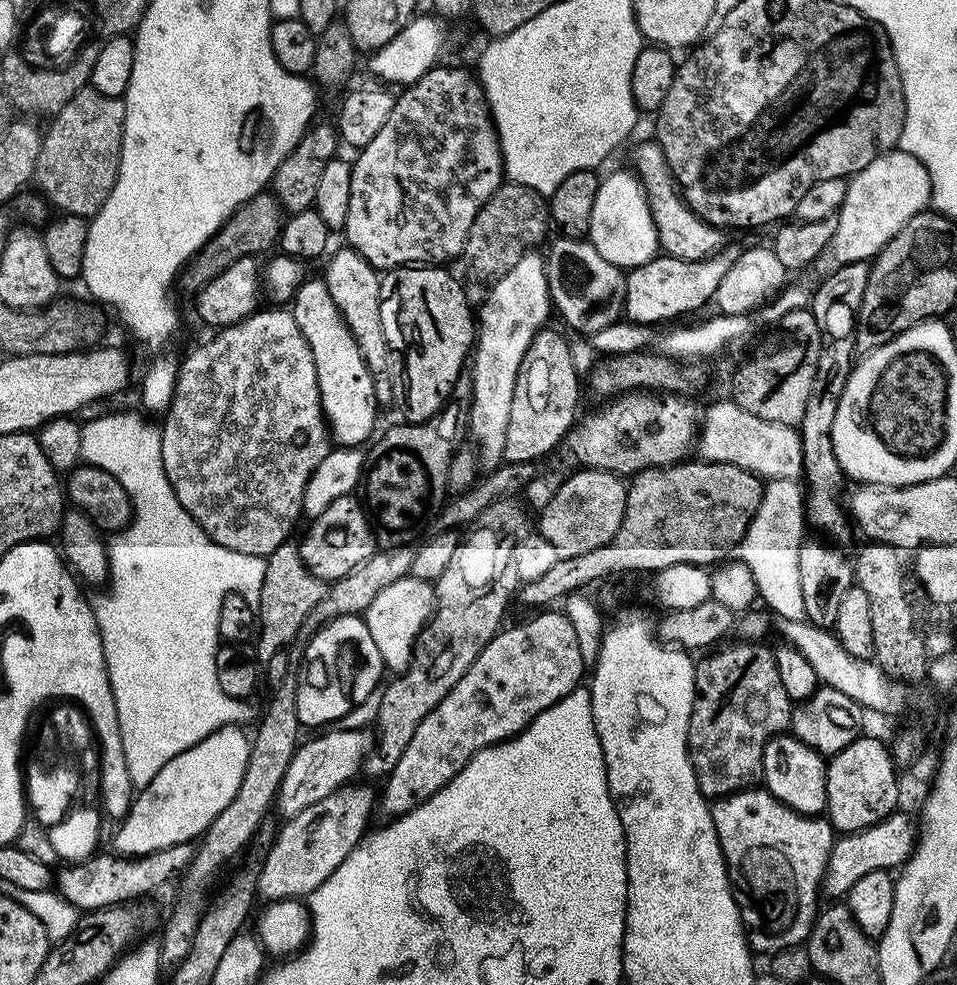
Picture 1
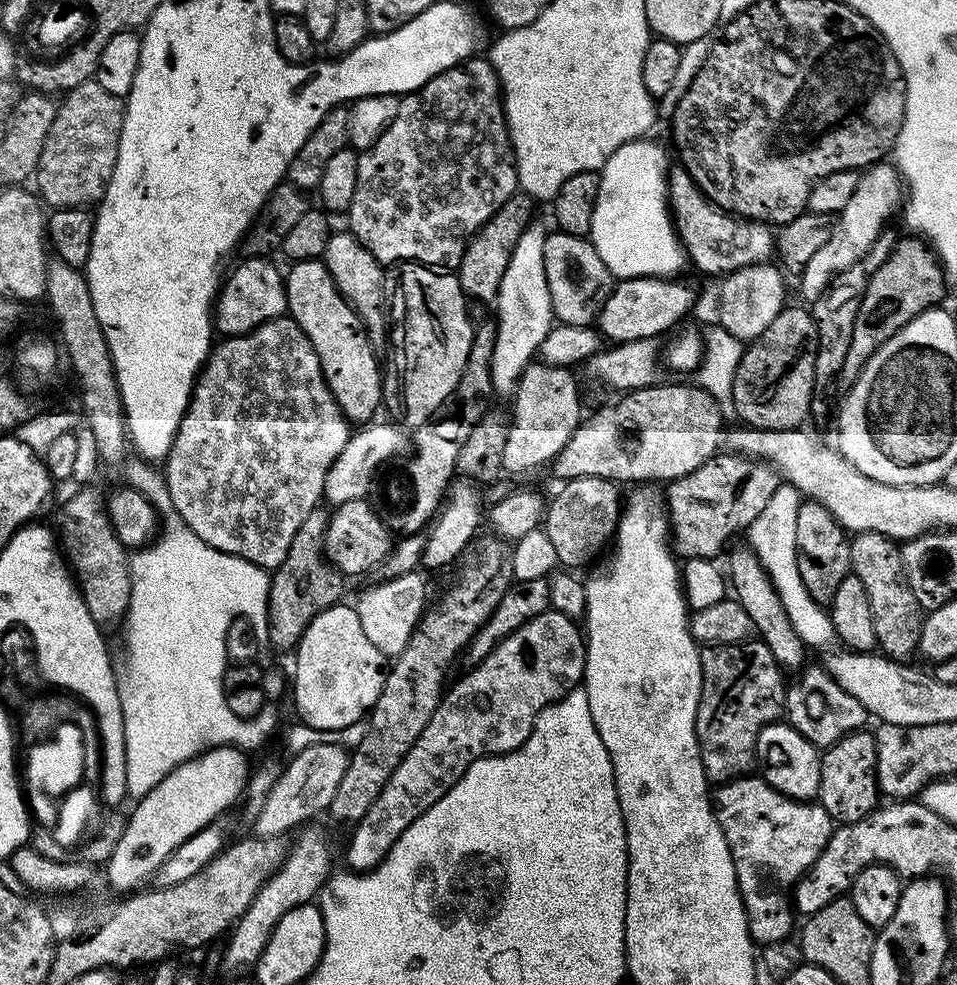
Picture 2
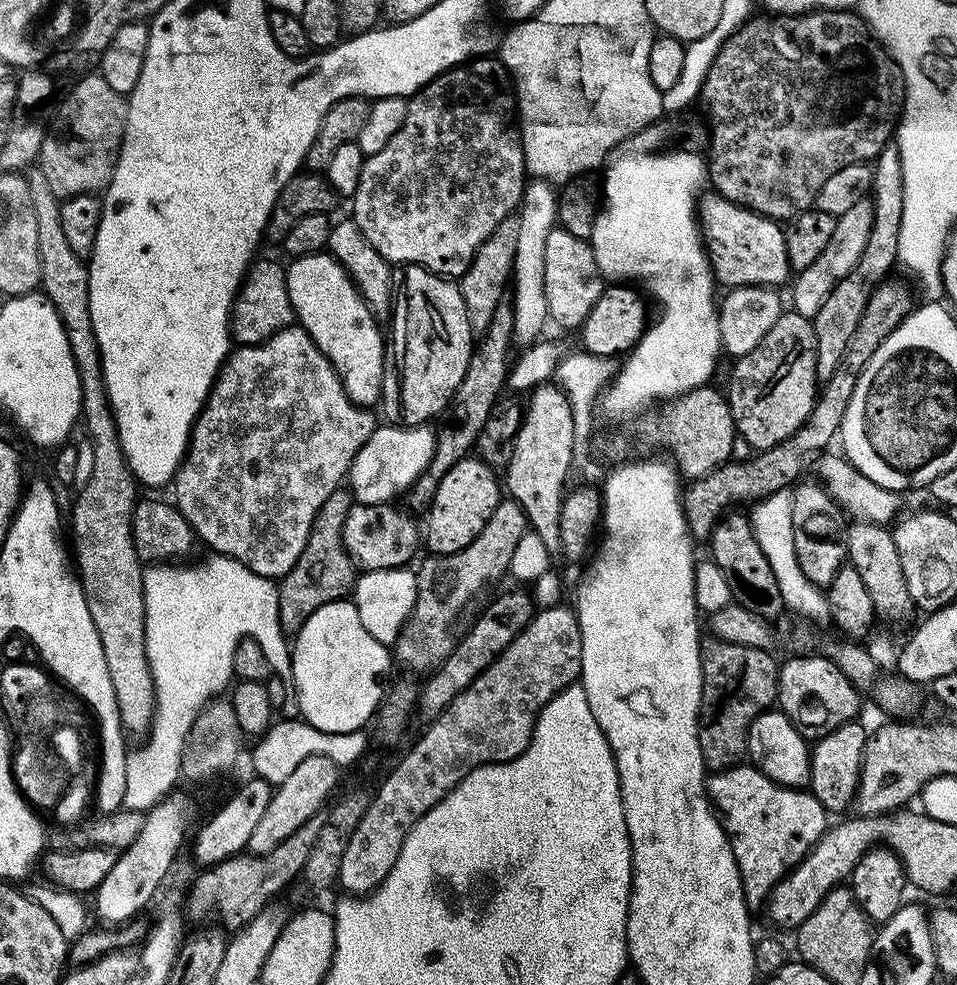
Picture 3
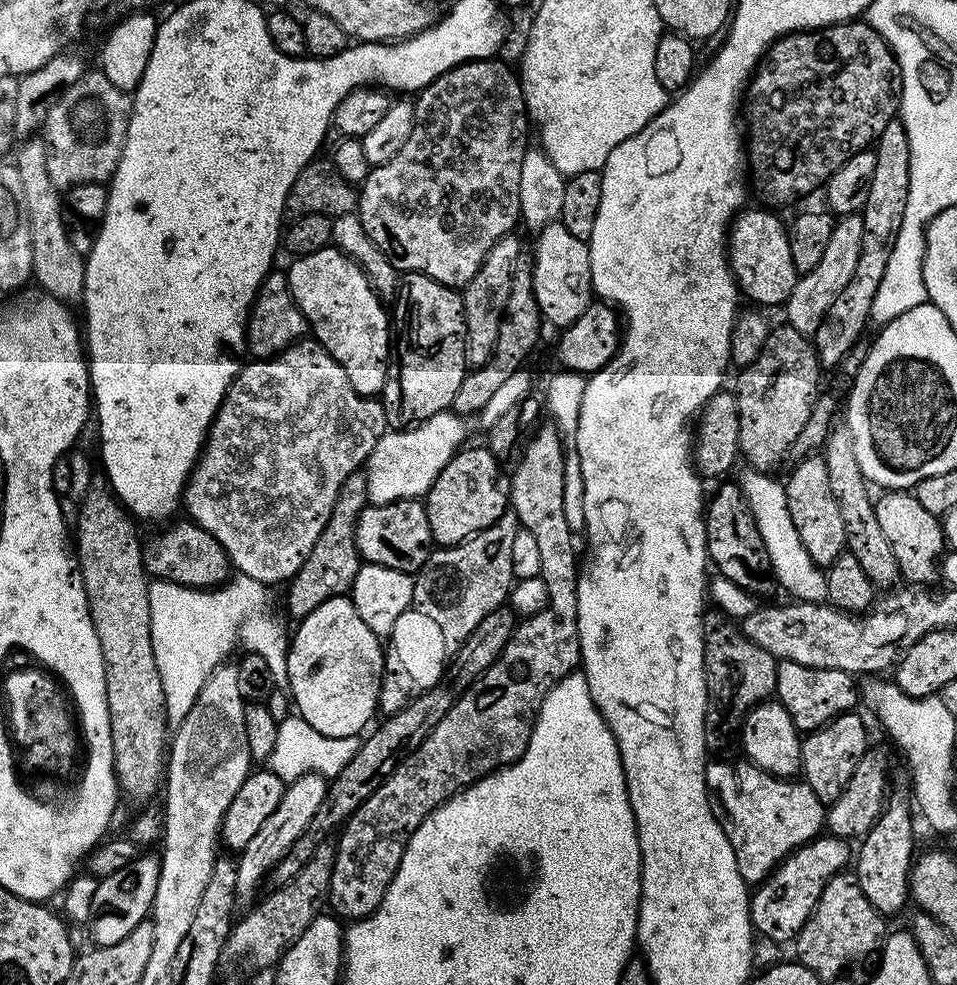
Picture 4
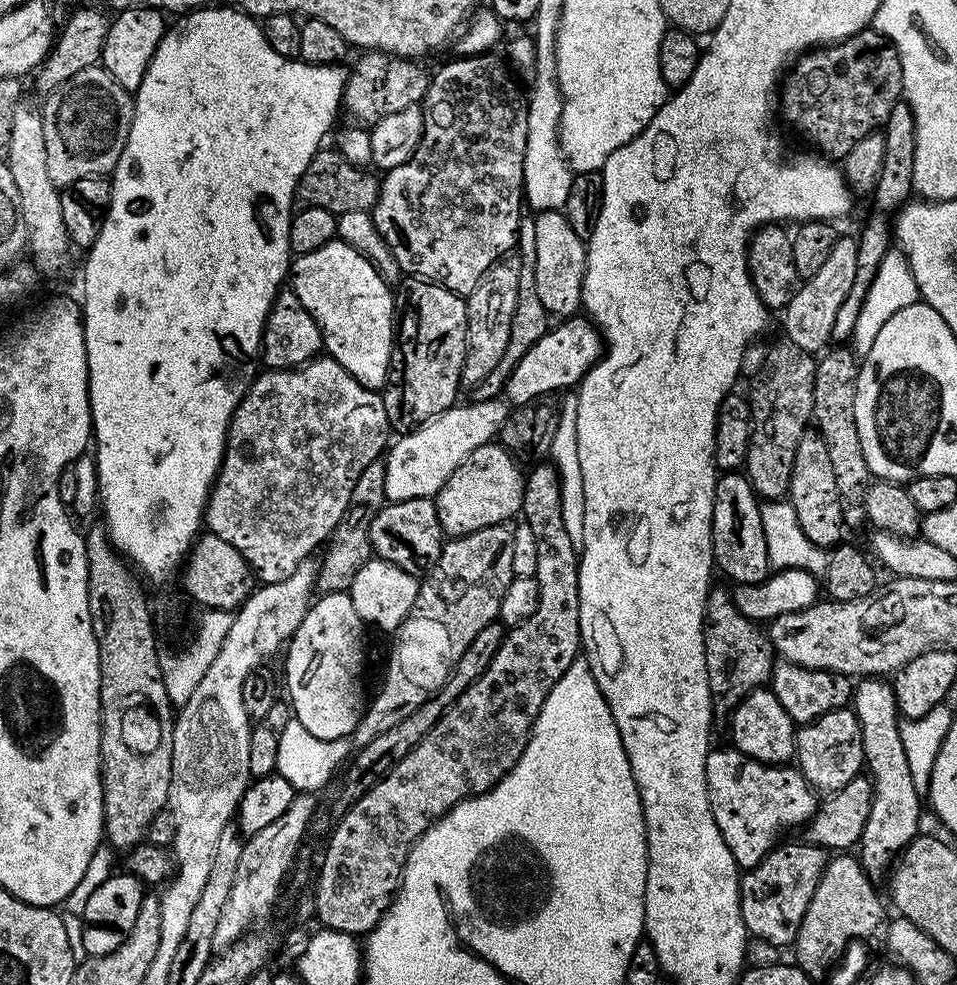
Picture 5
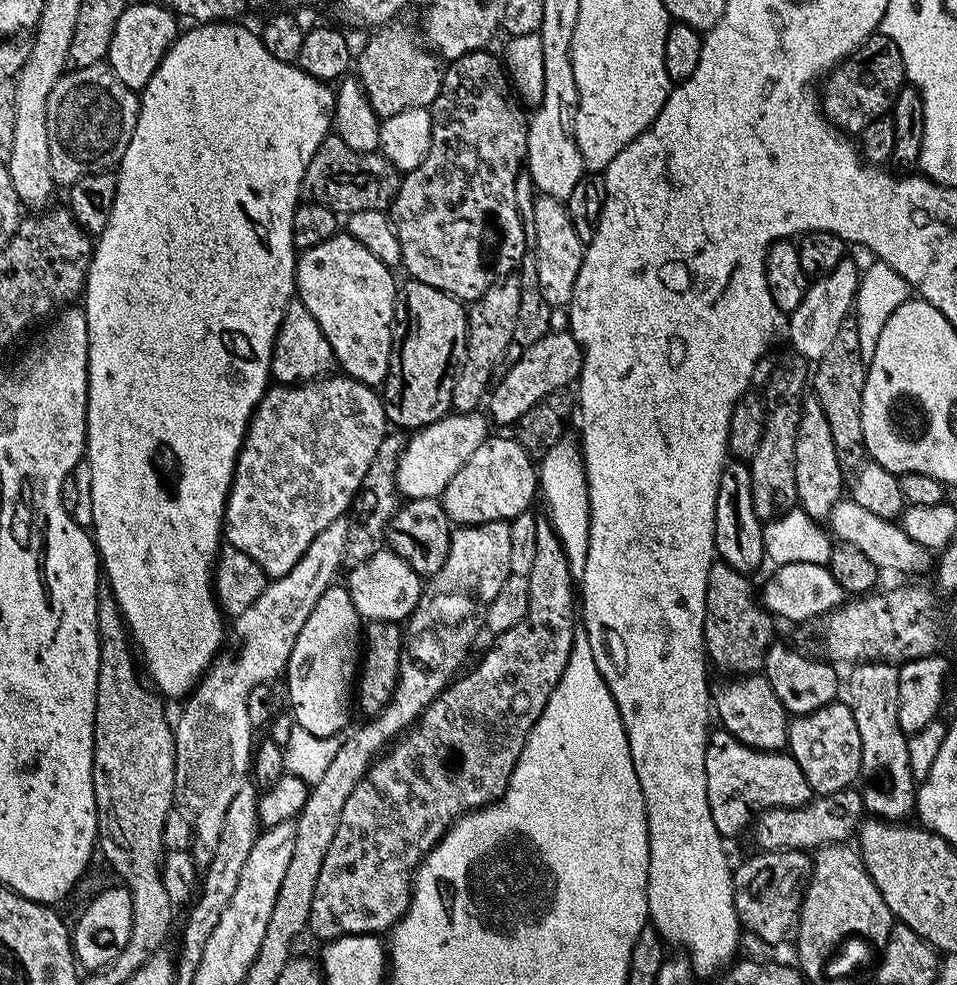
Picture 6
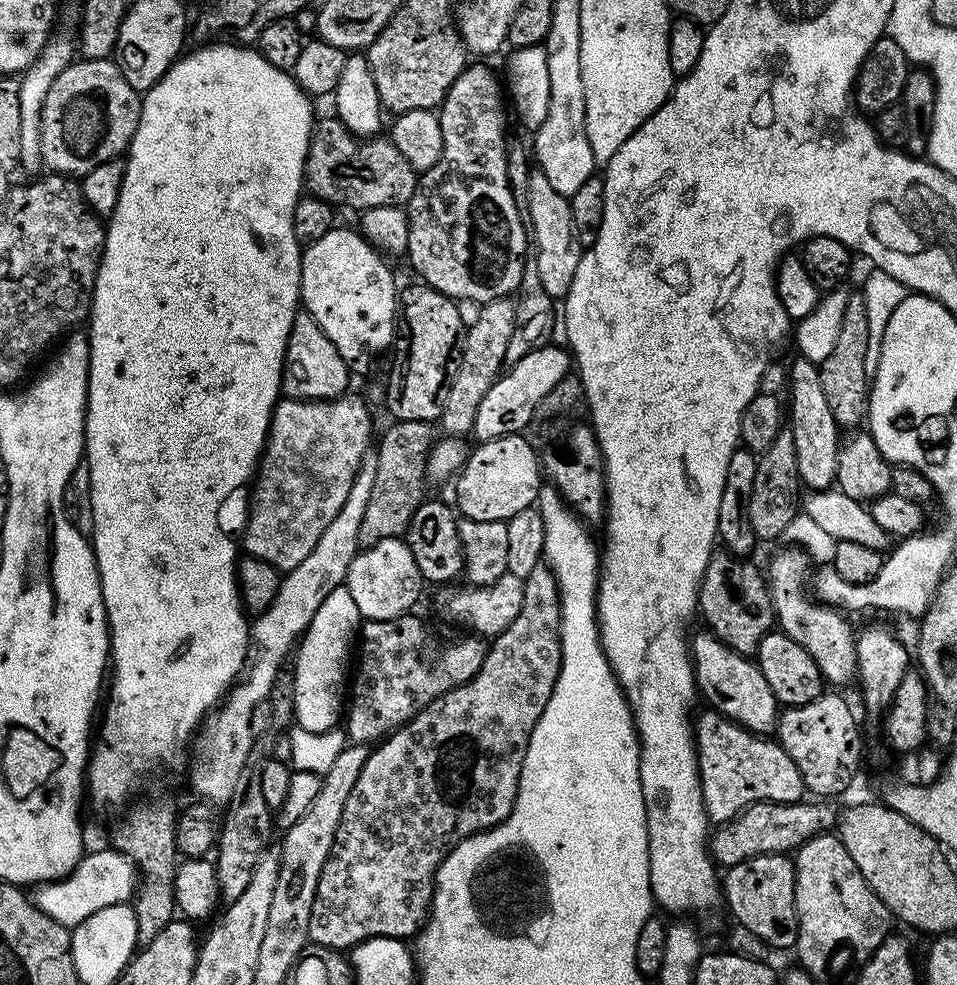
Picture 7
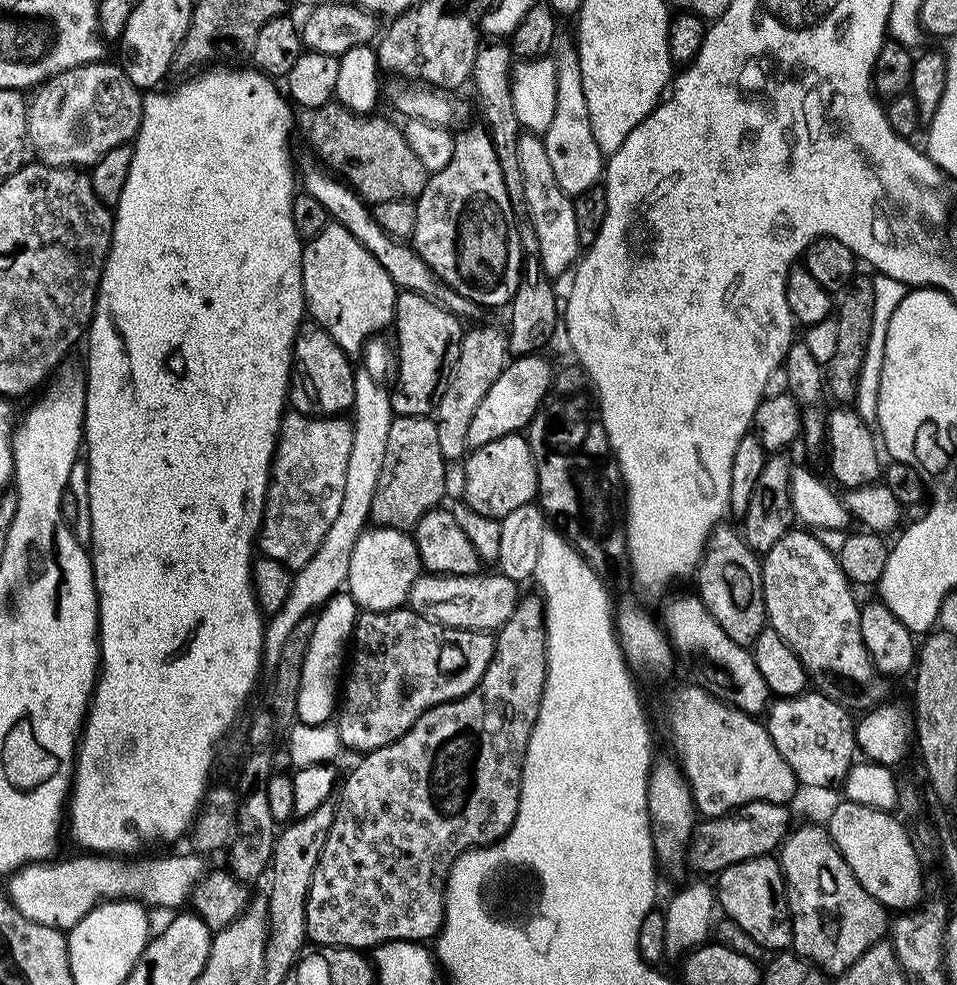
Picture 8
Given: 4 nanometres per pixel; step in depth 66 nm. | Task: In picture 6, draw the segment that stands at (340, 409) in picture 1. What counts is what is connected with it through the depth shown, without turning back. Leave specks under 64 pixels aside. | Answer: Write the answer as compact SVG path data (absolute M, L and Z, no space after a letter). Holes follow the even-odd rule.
M337 234L322 242L322 246L299 253L296 261L295 295L304 303L306 310L314 314L314 322L322 326L322 334L326 334L326 342L330 342L333 361L343 375L369 386L383 385L394 364L392 338L398 307L398 280L392 276L395 276L393 269L378 262L362 242L347 234Z

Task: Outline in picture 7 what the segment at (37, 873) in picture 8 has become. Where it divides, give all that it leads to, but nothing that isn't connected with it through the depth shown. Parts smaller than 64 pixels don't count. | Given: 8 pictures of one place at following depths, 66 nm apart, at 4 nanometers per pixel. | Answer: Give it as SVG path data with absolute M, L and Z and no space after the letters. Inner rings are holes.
M105 846L101 852L91 852L81 856L75 870L64 879L53 880L52 883L39 885L35 889L36 907L69 930L75 930L79 924L86 922L90 914L106 910L106 906L129 903L138 888L136 866L127 856L111 846Z

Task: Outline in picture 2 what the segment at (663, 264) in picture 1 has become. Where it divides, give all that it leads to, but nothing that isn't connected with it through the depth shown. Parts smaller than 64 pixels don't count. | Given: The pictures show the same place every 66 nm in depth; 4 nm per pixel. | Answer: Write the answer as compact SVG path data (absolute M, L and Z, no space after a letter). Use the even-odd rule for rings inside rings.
M639 276L629 280L617 279L612 293L606 298L598 317L598 328L610 341L629 344L632 340L652 340L668 332L688 311L696 300L696 292L680 278Z

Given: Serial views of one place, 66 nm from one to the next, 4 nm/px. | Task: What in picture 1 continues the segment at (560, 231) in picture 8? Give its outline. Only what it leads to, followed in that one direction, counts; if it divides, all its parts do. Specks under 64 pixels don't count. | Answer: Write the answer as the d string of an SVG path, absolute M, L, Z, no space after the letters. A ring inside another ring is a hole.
M559 238L546 252L551 307L576 332L593 334L621 319L624 311L625 273L606 262L587 239Z

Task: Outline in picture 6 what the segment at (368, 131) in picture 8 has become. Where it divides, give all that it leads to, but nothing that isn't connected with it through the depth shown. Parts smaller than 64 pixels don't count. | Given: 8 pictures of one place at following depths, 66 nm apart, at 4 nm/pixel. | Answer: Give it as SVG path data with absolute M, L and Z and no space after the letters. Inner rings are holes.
M335 134L320 143L300 183L300 195L309 204L326 206L331 212L347 214L358 210L384 210L400 189L402 176L385 156L375 152L355 152Z

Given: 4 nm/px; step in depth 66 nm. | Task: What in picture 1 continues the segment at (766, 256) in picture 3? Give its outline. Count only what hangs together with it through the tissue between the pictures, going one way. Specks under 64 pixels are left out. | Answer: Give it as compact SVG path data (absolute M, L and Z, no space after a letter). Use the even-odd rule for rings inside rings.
M648 138L633 150L632 156L636 159L635 175L640 177L644 192L648 196L648 204L652 207L652 221L656 227L659 251L663 255L683 260L701 260L720 251L725 243L725 233L698 218L698 214L690 210L690 206L680 195L680 189L676 187L676 179L662 154L662 146L656 143L655 139Z

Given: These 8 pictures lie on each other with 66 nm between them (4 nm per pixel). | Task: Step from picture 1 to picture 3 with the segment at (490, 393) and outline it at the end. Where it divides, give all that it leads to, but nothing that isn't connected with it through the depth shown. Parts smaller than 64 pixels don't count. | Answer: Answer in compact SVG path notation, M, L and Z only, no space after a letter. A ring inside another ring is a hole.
M531 179L524 188L523 198L518 209L516 219L518 226L517 253L514 258L514 266L512 267L512 301L515 310L514 316L514 336L513 339L522 346L530 345L536 342L540 337L540 333L544 326L548 324L548 307L546 306L545 296L545 254L547 235L550 234L552 228L557 227L557 191L555 187L547 180Z

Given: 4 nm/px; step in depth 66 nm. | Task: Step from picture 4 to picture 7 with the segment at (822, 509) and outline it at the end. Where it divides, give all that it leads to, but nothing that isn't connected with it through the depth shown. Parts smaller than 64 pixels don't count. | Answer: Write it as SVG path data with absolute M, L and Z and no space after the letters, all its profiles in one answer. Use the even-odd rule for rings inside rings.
M796 358L793 364L787 365L787 374L786 416L789 421L792 419L790 431L794 438L794 450L798 454L800 483L812 490L831 489L836 483L838 474L842 429L834 418L834 410L830 410L826 402L819 367L814 361Z

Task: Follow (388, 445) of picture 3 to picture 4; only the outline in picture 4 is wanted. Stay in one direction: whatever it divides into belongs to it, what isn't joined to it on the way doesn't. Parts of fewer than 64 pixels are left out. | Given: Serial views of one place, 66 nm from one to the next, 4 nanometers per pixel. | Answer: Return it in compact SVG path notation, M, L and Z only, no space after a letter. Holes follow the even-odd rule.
M449 410L419 421L415 426L409 427L412 428L410 430L385 431L378 440L378 445L368 455L364 467L369 503L388 505L400 500L423 497L441 470L463 447L470 430L468 424L465 417Z

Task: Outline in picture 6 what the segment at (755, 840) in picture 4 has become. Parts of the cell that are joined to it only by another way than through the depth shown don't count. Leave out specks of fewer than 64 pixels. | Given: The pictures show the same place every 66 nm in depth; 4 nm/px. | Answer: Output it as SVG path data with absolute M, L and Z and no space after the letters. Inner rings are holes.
M717 730L708 737L706 750L706 794L710 802L710 814L714 818L714 826L718 826L721 836L731 838L753 823L754 817L768 808L800 808L813 799L812 787L806 782L806 774L802 774L802 766L794 762L787 751L760 752L757 748L738 742L730 733Z

